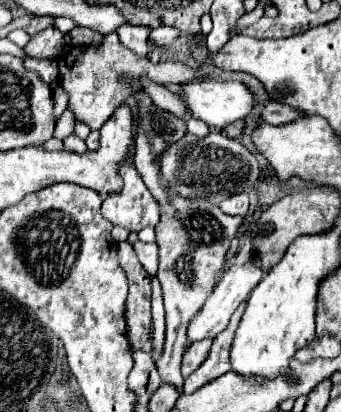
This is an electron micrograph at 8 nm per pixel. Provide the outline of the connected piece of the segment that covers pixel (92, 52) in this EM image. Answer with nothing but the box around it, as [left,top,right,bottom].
[56,34,198,130]

